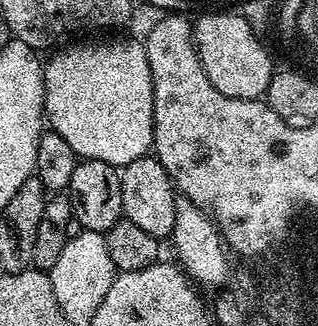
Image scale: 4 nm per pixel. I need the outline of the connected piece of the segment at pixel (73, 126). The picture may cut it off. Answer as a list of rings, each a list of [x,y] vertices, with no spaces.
[[[100,40],[97,44],[72,44],[53,51],[44,64],[44,115],[51,131],[70,145],[77,157],[123,166],[153,151],[154,90],[146,50],[137,40]]]

